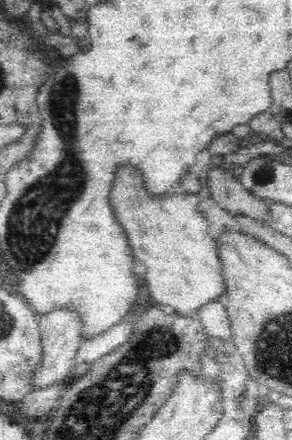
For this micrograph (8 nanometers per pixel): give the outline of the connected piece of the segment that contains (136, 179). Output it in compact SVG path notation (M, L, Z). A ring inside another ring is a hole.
M124 170L112 188L110 202L116 218L128 228L130 246L136 250L136 258L148 266L146 282L154 304L177 315L191 317L203 306L218 302L227 292L227 286L216 239L208 232L208 219L196 211L199 195L187 198L178 191L169 195L162 200L148 196L140 176ZM144 228L150 228L150 232L144 232Z

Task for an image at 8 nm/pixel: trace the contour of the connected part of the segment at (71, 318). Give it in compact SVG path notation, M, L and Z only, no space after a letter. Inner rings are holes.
M54 311L37 319L40 327L42 356L34 366L34 372L28 382L28 392L44 390L62 383L74 368L80 346L80 319L70 311Z

